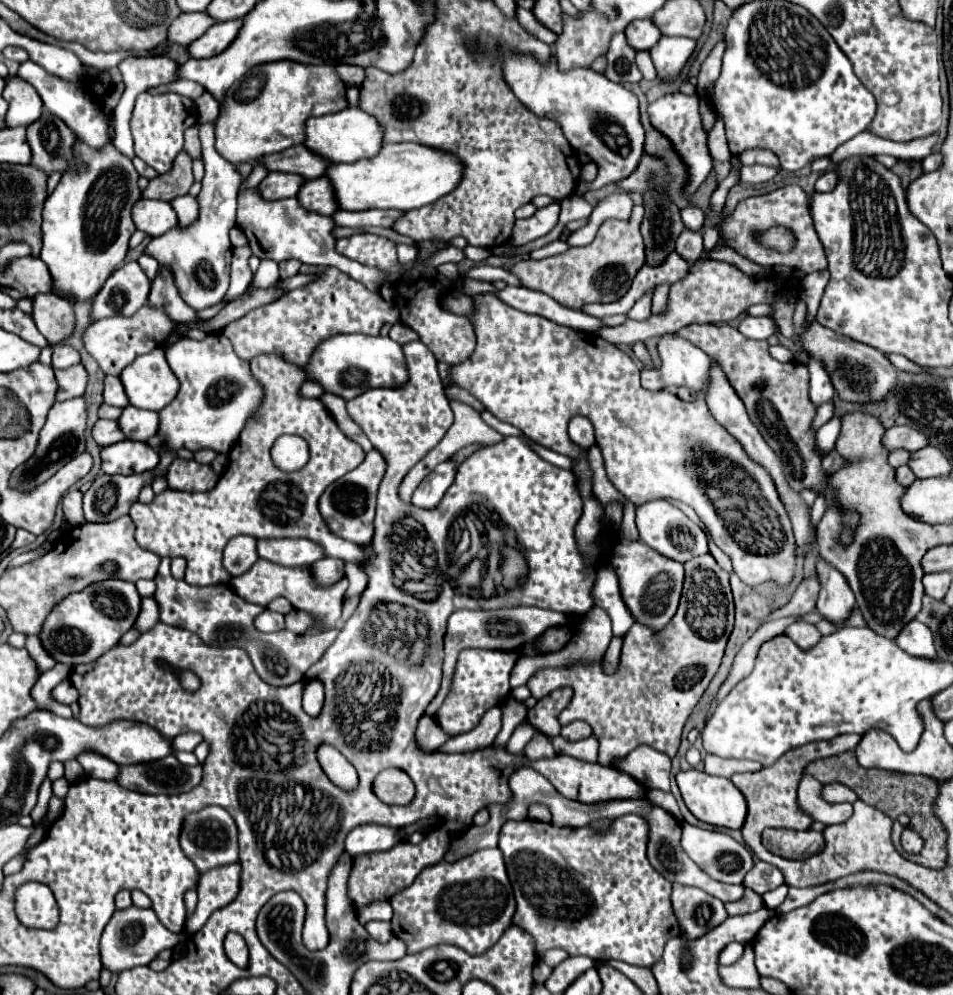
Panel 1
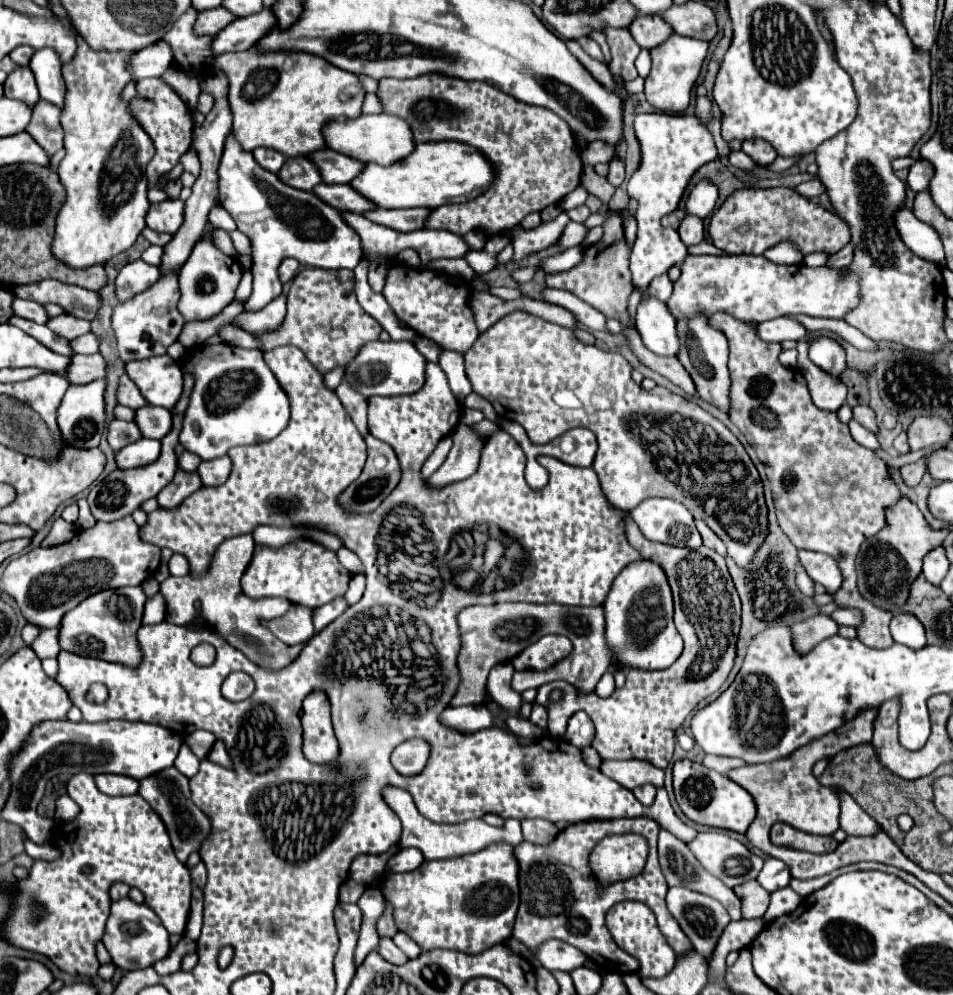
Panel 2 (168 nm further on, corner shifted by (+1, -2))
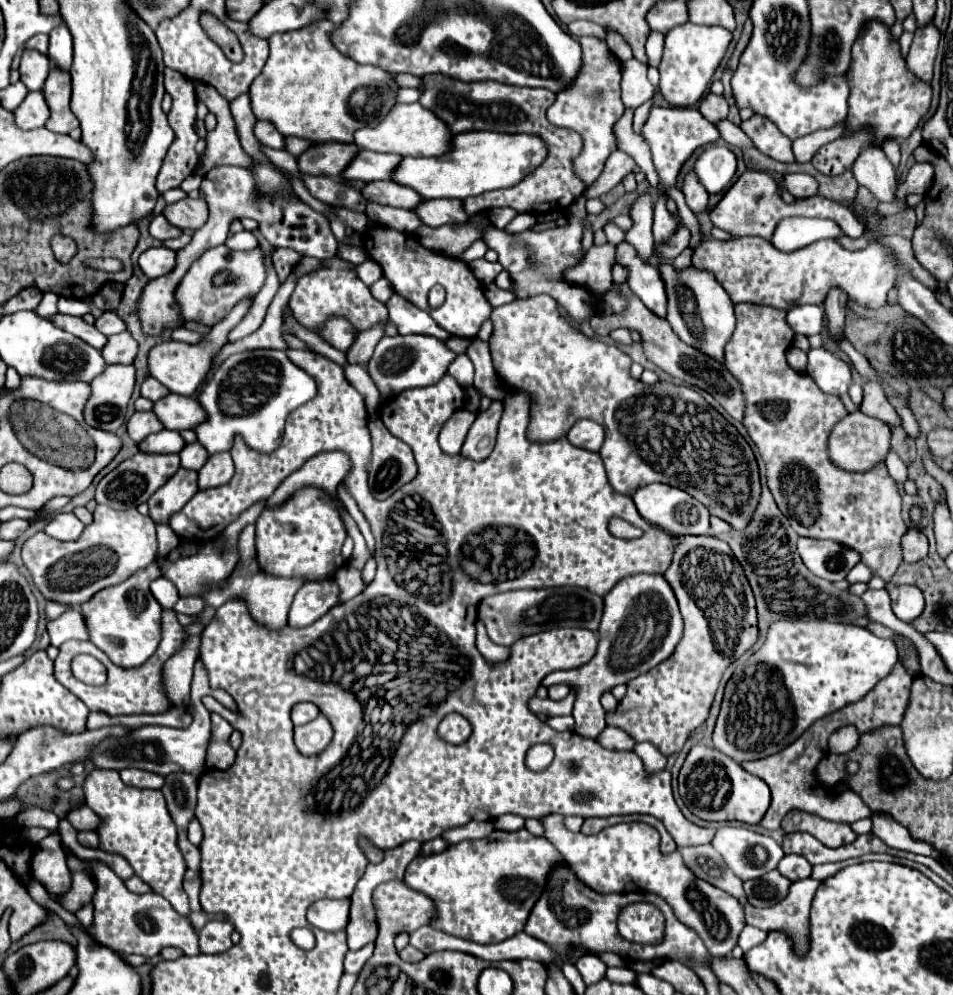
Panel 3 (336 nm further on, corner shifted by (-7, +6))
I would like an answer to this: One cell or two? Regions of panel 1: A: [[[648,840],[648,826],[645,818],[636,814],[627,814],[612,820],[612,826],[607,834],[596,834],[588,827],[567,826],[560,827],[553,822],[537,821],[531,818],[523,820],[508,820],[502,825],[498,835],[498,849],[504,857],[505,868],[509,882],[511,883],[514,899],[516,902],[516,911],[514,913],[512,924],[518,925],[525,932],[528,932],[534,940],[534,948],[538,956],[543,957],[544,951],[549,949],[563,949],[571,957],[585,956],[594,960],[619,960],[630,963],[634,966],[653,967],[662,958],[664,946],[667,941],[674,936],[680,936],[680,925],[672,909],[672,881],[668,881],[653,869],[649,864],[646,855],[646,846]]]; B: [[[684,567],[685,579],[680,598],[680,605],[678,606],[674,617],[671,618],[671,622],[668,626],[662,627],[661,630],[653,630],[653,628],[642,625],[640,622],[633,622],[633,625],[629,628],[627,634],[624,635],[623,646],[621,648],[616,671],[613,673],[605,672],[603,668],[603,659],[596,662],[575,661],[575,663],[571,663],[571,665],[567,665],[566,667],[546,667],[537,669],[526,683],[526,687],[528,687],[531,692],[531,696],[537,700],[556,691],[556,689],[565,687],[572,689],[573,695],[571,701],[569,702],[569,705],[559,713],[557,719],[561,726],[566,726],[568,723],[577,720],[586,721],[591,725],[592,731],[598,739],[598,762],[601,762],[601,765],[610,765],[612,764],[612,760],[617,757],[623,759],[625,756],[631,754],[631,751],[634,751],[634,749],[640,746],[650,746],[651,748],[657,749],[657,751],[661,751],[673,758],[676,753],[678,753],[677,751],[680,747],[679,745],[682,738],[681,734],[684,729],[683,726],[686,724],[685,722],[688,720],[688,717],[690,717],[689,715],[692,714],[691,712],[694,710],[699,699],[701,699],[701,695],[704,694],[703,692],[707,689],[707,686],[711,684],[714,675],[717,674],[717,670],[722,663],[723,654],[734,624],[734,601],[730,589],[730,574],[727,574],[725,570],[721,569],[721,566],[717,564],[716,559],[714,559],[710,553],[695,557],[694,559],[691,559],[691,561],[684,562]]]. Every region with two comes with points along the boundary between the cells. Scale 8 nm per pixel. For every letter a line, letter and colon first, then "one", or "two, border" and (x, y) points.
A: one
B: one

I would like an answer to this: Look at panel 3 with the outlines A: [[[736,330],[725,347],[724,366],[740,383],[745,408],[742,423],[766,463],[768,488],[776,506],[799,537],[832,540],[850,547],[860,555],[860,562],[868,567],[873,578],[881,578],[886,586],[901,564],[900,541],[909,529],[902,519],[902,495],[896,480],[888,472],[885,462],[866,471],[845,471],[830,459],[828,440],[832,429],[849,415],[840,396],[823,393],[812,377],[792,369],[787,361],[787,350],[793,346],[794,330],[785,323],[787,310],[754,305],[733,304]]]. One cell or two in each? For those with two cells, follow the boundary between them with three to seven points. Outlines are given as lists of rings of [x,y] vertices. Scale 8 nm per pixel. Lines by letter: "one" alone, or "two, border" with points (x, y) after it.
A: one

